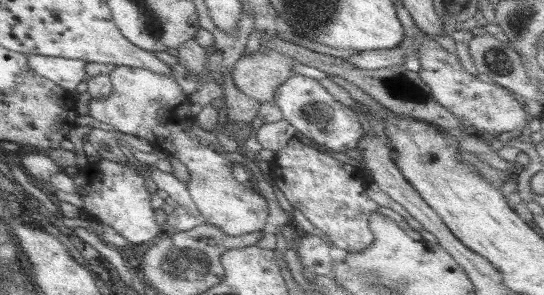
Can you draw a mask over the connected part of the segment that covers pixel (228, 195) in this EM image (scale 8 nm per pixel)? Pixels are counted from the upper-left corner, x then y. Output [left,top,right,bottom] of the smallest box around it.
[88,66,269,237]

